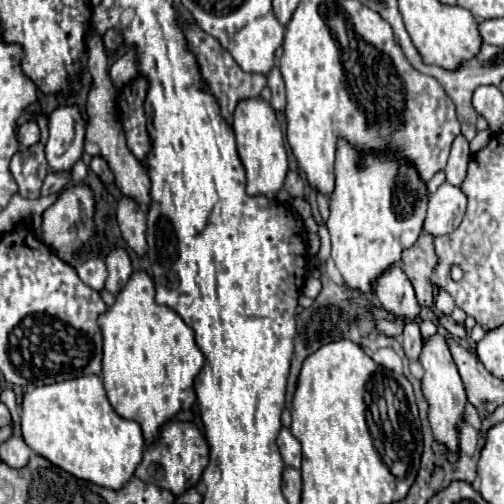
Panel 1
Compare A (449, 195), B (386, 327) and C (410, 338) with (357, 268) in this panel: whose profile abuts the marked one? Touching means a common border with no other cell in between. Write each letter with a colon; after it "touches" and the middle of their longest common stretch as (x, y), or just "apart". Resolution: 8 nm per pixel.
A: touches (426, 212)
B: apart
C: apart

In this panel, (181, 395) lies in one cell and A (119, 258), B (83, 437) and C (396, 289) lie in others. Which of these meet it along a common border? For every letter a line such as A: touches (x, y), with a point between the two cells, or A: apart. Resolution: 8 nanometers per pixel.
A: touches (124, 285)
B: touches (120, 415)
C: apart

